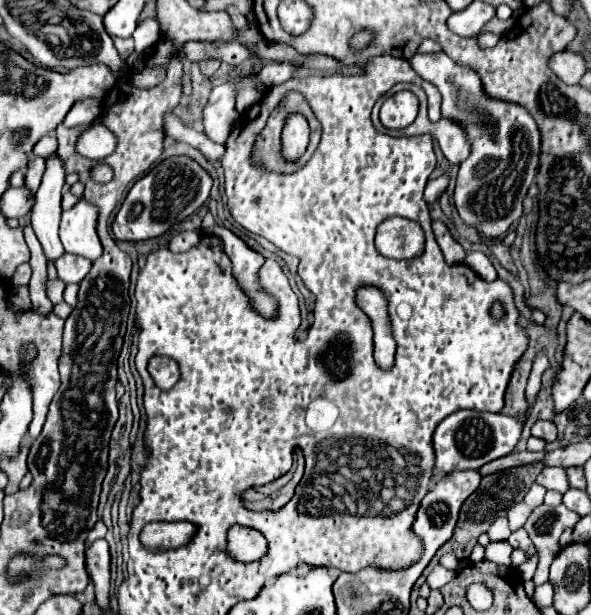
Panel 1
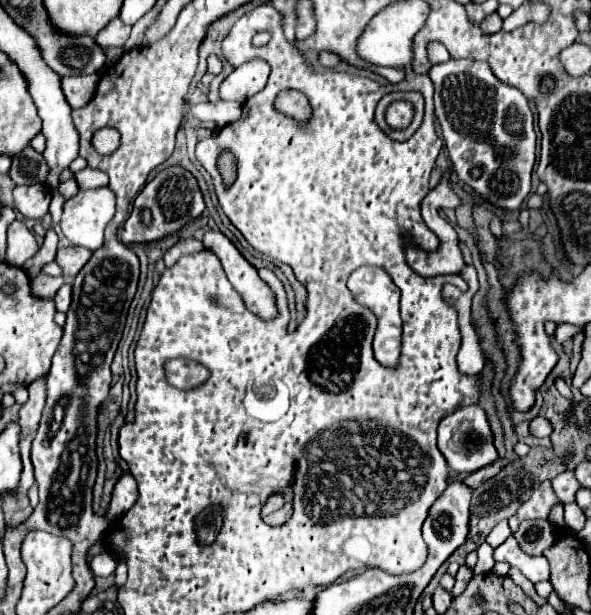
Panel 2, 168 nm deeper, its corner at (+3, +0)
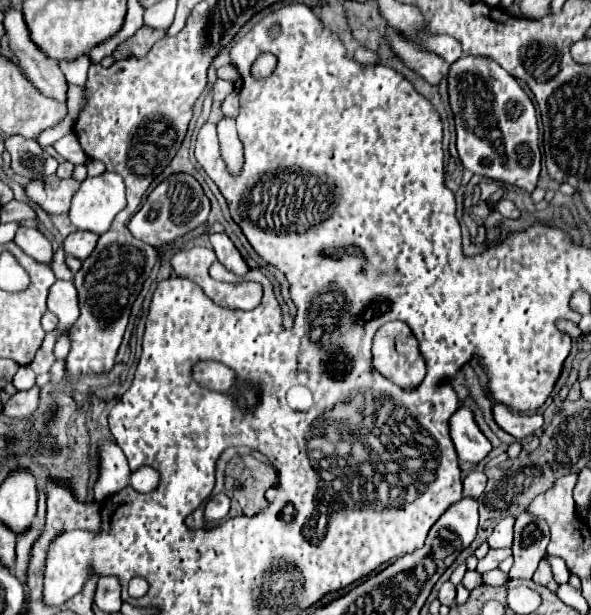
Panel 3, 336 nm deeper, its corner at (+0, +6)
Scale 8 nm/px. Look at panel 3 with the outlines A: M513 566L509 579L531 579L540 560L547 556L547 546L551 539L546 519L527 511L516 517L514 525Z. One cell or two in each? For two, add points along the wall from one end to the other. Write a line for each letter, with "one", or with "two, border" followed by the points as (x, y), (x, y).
A: one

